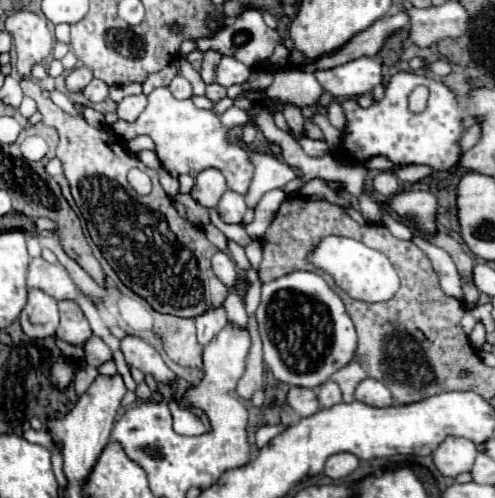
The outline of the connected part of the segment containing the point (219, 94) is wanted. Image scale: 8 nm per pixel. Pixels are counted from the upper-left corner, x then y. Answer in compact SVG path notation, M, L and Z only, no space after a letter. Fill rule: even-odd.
M211 83L211 85L207 85L207 99L209 101L213 101L213 103L217 103L219 99L223 99L225 95L227 95L227 89L223 87L223 85L217 85L217 83Z

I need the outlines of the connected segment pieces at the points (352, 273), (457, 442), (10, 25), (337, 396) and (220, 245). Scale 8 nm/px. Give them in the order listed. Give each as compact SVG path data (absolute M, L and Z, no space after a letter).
M335 235L325 237L317 245L317 249L309 257L309 261L315 267L329 273L335 279L335 285L339 289L343 289L347 295L351 295L353 299L361 299L361 301L369 301L369 303L387 301L399 289L399 277L397 277L393 265L389 263L389 259L381 251L375 251L375 249L363 245L361 241L355 241L349 237L335 237Z
M447 437L433 453L435 467L445 477L457 477L459 473L471 471L477 457L477 447L473 441L463 437Z
M19 9L5 19L5 27L15 41L17 71L21 77L29 79L33 65L43 63L53 51L53 31L49 21L41 13Z
M327 381L325 385L319 387L317 397L319 397L319 405L321 405L321 409L327 409L327 407L333 407L333 405L341 403L341 389L339 389L337 383Z
M212 223L207 224L204 227L204 231L206 234L207 239L215 245L215 247L220 250L224 251L227 248L227 239L224 234Z

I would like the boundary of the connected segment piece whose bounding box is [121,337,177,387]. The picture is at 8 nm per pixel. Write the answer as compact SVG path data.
M125 337L121 341L121 349L131 367L137 367L139 371L153 375L153 379L161 385L169 385L169 387L177 385L177 375L165 365L165 361L151 343L139 337Z

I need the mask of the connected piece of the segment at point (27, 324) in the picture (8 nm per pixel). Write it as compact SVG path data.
M29 289L29 301L21 311L19 323L27 337L51 337L59 325L57 301L39 289Z

